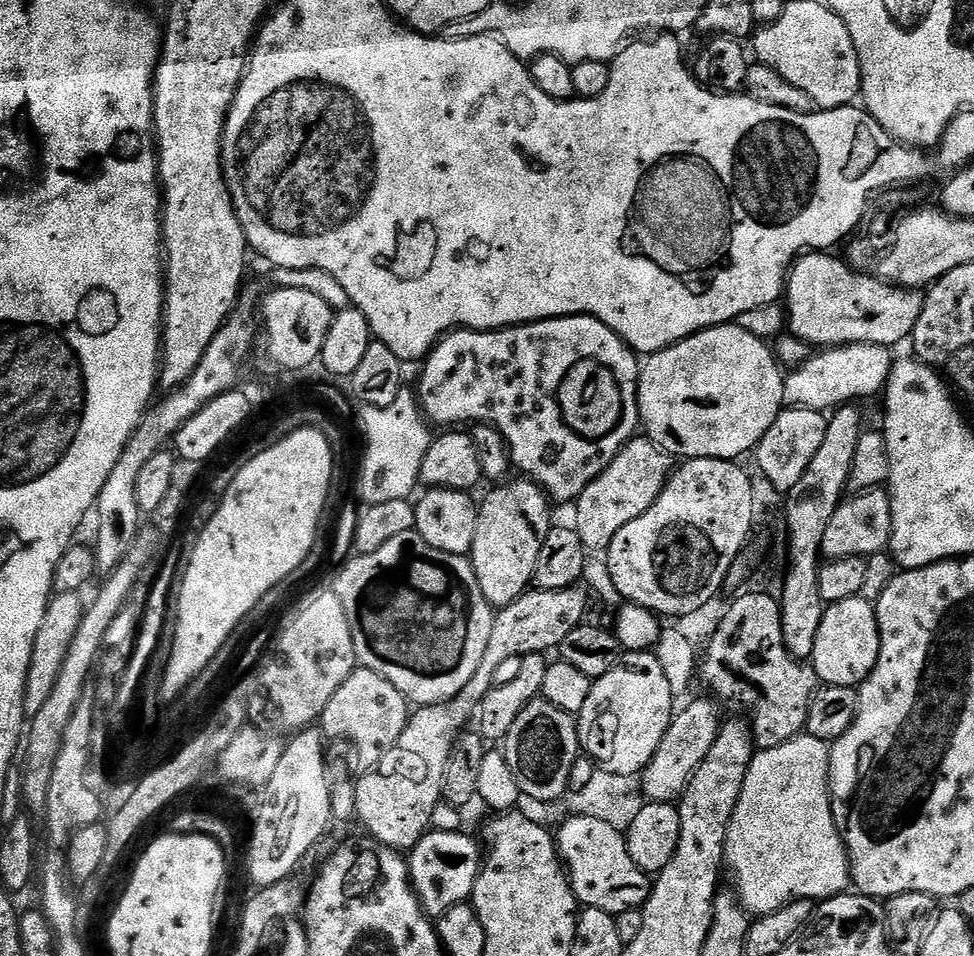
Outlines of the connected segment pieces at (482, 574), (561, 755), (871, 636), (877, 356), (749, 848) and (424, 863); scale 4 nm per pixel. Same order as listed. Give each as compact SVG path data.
M519 479L493 487L496 489L478 504L474 546L470 559L474 566L474 574L478 574L478 586L482 586L482 594L486 594L486 602L490 602L496 610L510 606L519 596L529 591L538 554L542 554L542 542L546 542L546 534L554 527L552 512L548 509L548 504L550 505L548 493L532 480Z
M537 698L518 714L510 734L502 741L502 751L521 793L532 800L541 800L548 804L551 800L560 800L570 792L570 774L576 761L581 759L582 745L579 740L577 721L573 713L558 710L548 700Z
M858 595L825 607L822 626L818 626L818 642L814 642L814 654L810 658L817 681L834 688L856 688L863 684L864 679L874 670L880 653L880 631L873 601L864 599L863 595Z
M877 344L841 345L821 352L824 353L812 357L785 377L783 400L787 407L826 412L841 404L879 395L887 385L894 363L893 351Z
M801 734L786 742L782 746L774 746L757 751L750 762L750 770L746 770L746 782L742 786L742 794L738 798L738 806L732 815L730 830L726 838L726 850L724 851L724 863L727 871L732 871L732 880L737 901L745 912L753 917L765 916L782 906L786 906L791 900L811 900L819 902L828 900L832 896L838 896L847 893L850 888L852 871L848 865L848 851L844 845L844 839L840 836L838 826L834 822L832 813L832 796L828 793L828 754L830 744L827 740L819 740L807 734Z
M429 830L424 833L424 837L419 840L410 850L407 857L408 875L412 878L412 888L416 891L416 897L420 900L420 905L428 913L429 917L439 918L446 914L454 906L465 903L471 897L476 879L480 873L482 863L482 844L479 839L467 836L467 831L458 832L438 832Z

